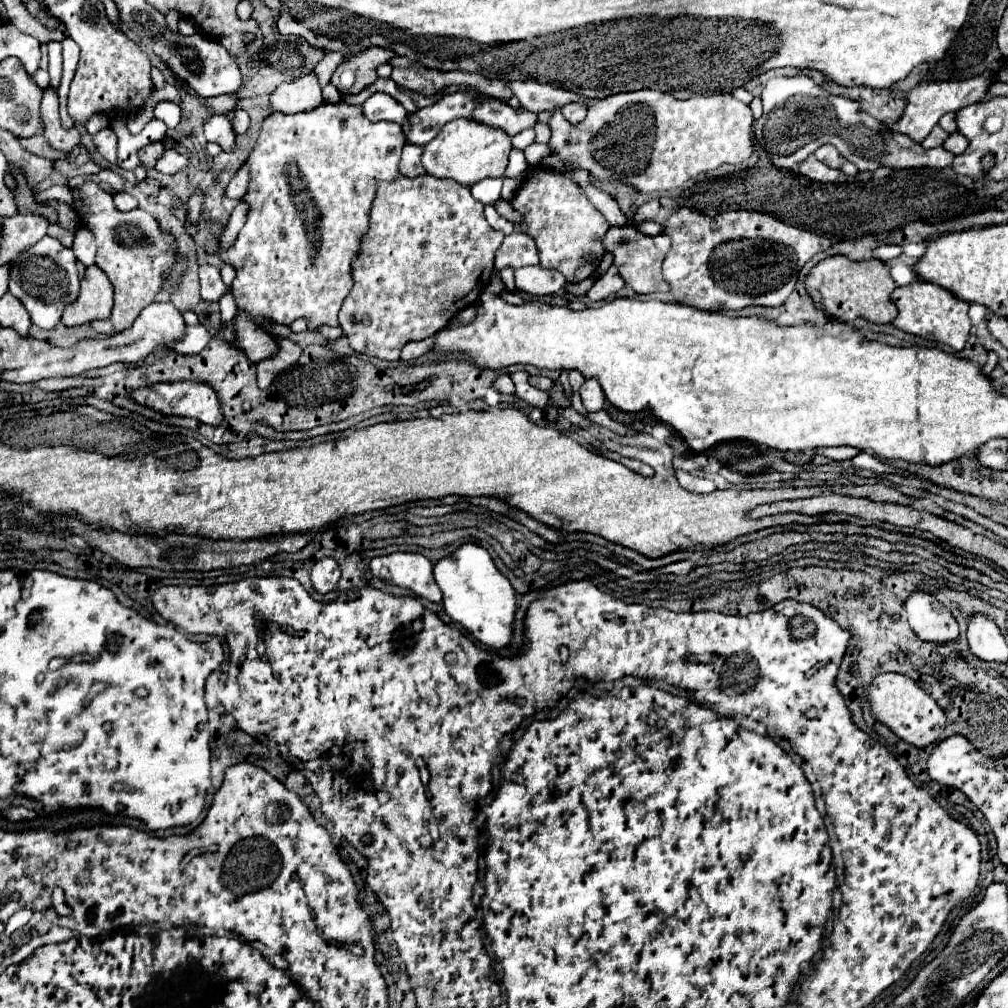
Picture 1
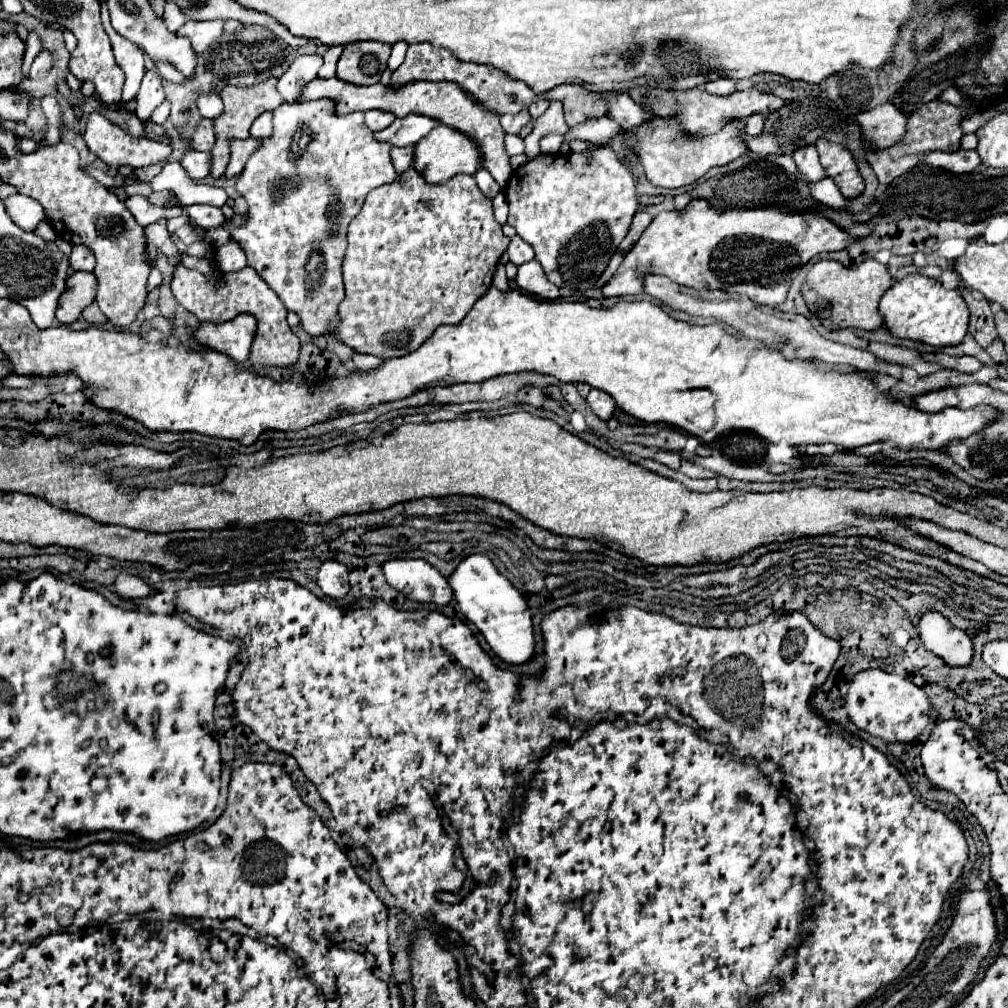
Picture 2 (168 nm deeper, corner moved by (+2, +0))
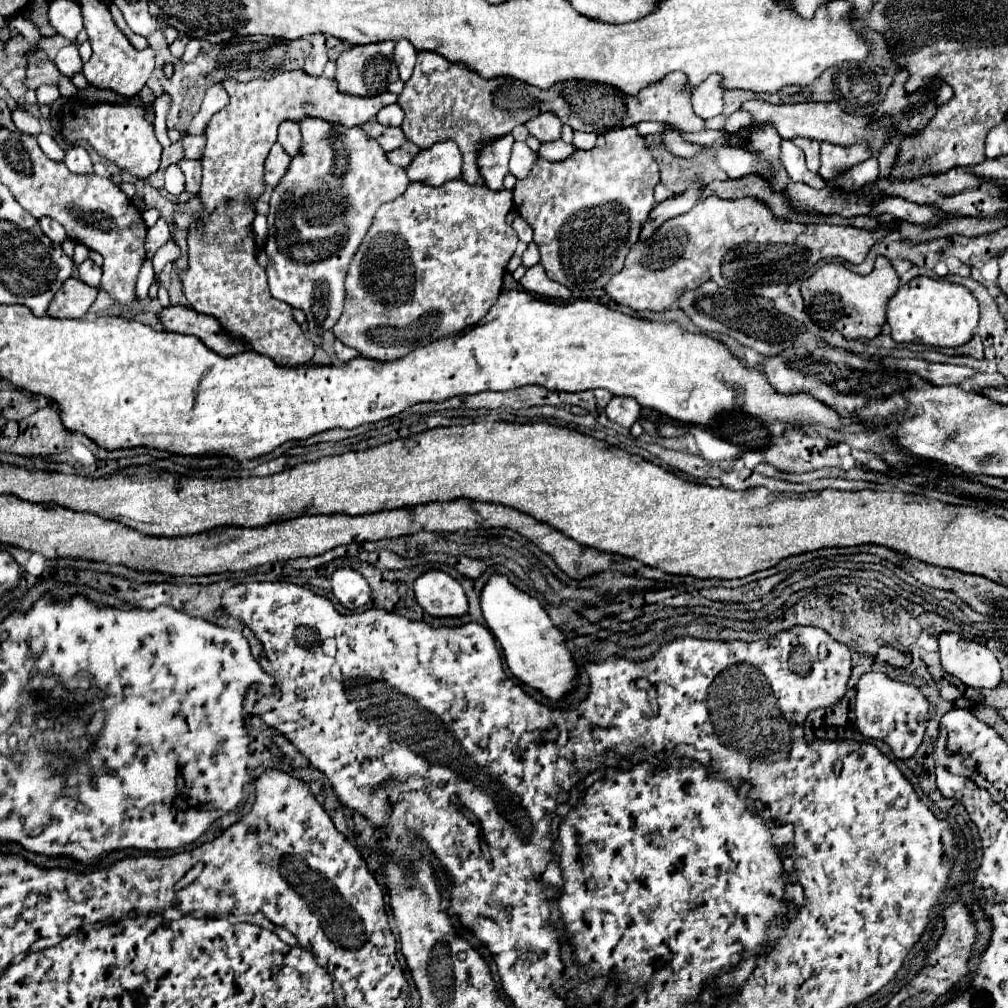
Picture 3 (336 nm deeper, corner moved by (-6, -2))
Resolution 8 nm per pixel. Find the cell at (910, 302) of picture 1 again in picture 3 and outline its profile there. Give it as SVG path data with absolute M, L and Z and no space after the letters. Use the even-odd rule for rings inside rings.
M915 277L899 287L887 303L887 325L897 343L923 343L933 347L959 347L973 337L979 323L979 303L963 287L931 277Z

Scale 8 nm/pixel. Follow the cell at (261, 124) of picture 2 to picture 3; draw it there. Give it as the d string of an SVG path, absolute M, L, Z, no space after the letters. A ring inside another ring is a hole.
M283 121L279 127L279 145L293 157L301 149L301 129L293 121Z

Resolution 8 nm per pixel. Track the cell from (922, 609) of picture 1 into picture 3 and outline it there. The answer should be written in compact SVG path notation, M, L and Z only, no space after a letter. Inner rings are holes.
M941 633L939 651L943 669L963 681L967 687L999 687L1001 667L997 657L985 645L967 641L957 633Z

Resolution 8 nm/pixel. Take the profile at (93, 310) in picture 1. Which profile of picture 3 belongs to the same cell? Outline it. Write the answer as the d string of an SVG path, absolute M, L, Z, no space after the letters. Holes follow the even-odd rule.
M71 277L71 279L67 279L67 283L63 283L61 291L57 291L57 295L53 297L53 301L49 305L49 315L83 319L87 309L95 301L95 297L97 297L95 287L89 287L89 285L81 283L79 279Z

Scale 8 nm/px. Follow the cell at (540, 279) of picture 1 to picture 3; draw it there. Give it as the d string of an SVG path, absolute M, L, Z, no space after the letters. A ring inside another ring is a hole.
M533 265L531 269L527 269L525 277L521 279L521 285L525 291L533 293L533 295L539 295L539 297L547 297L547 299L561 299L561 301L567 301L571 299L571 291L567 287L563 287L561 283L555 283L551 281L547 275L545 275L545 269L537 265Z

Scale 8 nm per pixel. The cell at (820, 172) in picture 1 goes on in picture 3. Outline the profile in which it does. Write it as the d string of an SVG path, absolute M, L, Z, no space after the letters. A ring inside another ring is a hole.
M795 137L793 143L805 151L809 171L817 171L819 169L819 147L821 147L821 143L817 143L813 139L803 139L803 137Z

